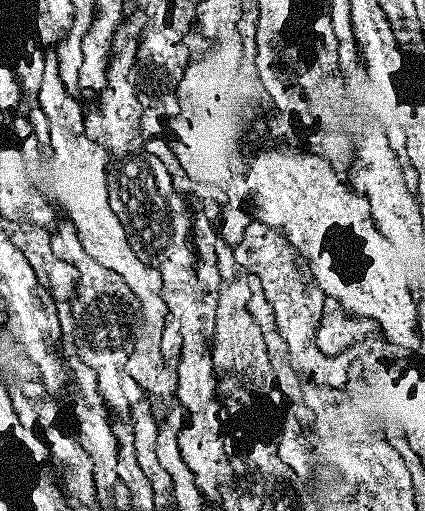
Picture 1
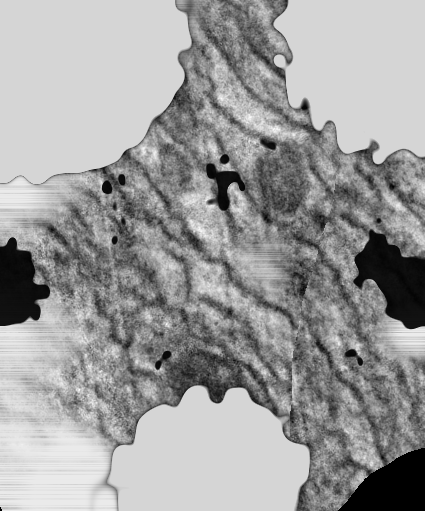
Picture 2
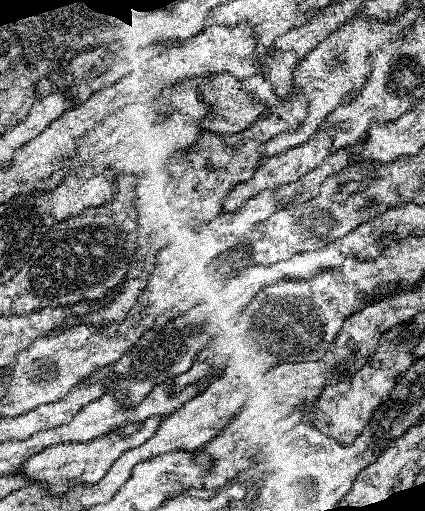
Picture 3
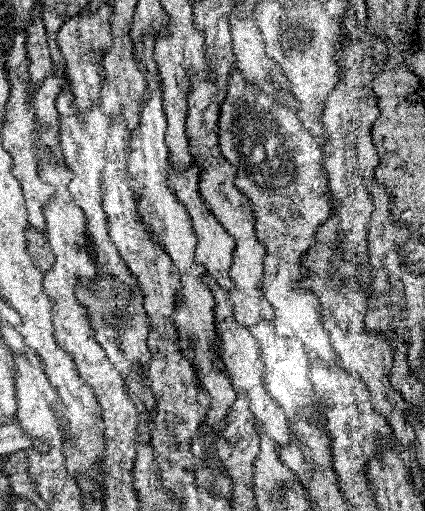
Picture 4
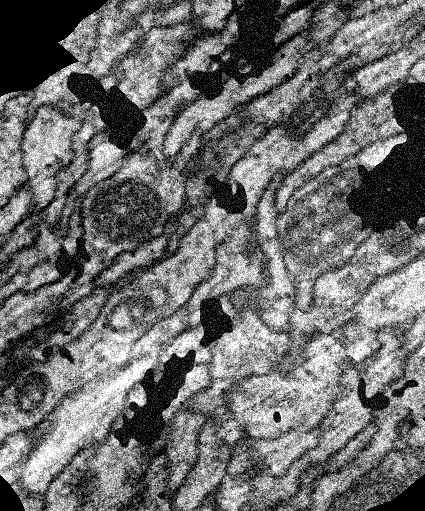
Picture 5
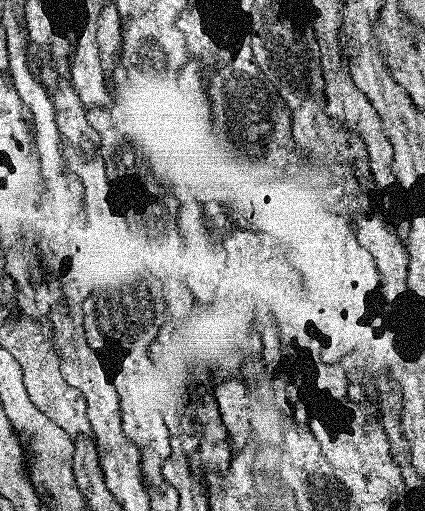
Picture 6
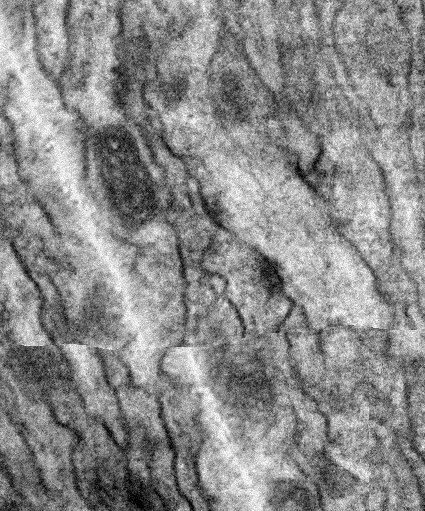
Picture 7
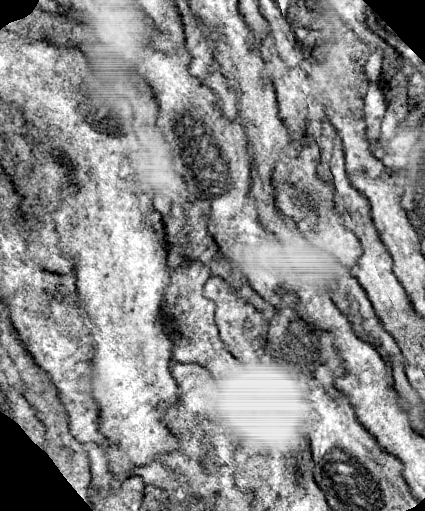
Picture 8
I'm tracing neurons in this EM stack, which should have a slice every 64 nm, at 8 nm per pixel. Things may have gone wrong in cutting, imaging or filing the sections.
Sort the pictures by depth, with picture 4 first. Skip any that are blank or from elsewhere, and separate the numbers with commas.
4, 2, 5, 3, 6, 1, 7, 8

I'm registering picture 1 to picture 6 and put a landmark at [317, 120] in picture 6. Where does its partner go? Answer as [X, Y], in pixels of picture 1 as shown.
[332, 108]

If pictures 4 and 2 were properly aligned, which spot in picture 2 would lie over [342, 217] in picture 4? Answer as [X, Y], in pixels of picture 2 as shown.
[110, 362]

